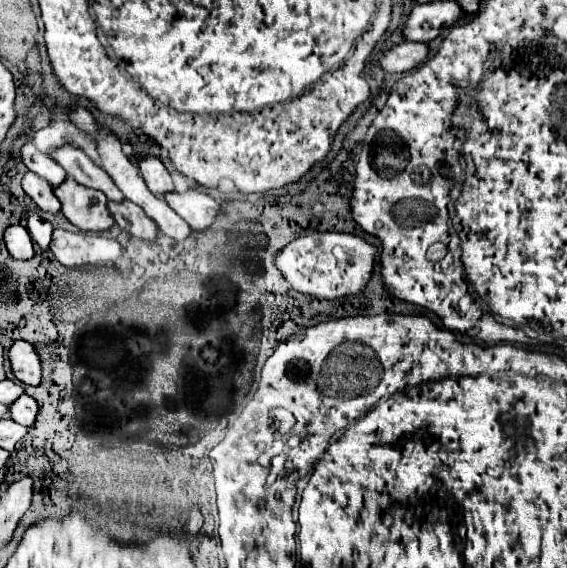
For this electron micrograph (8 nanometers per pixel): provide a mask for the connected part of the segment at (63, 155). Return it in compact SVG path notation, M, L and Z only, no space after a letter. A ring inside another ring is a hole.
M63 146L57 152L53 152L51 156L53 156L53 160L57 160L57 164L61 164L65 168L69 178L79 182L81 186L101 190L107 196L107 200L113 200L113 202L125 200L121 190L117 190L117 186L113 186L113 180L109 178L109 174L103 168L95 166L83 150L73 148L73 146Z

